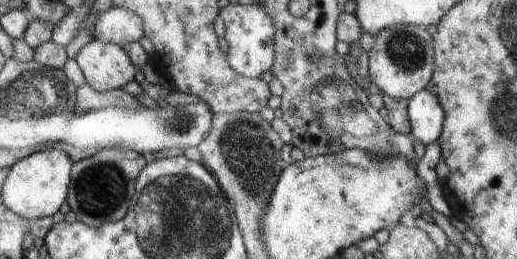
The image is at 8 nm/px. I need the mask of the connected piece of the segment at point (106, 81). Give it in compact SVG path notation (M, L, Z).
M97 38L86 43L75 59L86 82L98 92L122 89L138 73L122 46Z

